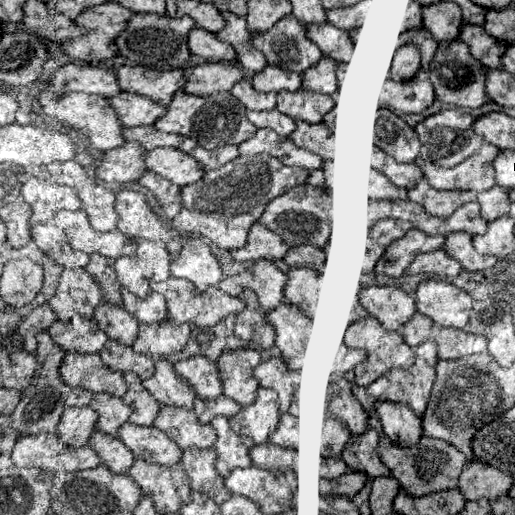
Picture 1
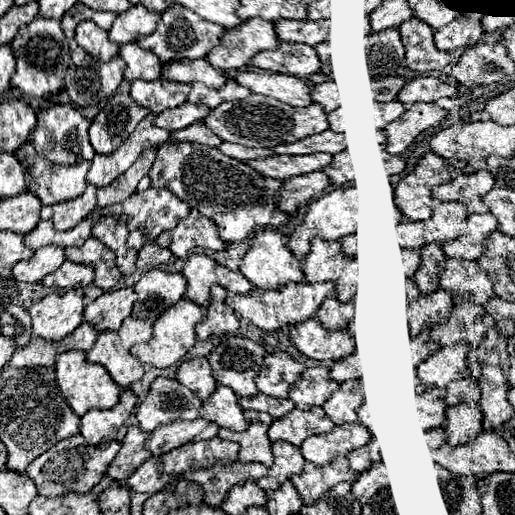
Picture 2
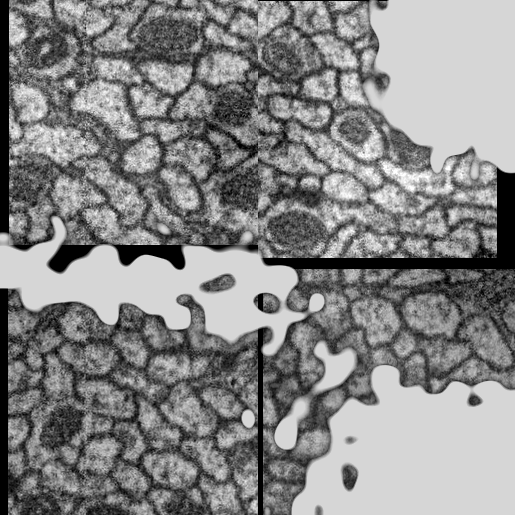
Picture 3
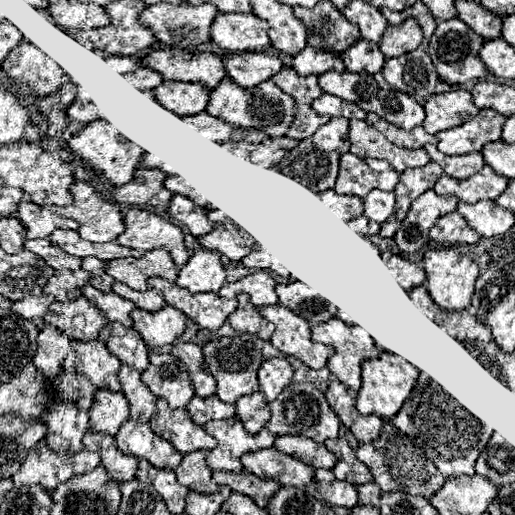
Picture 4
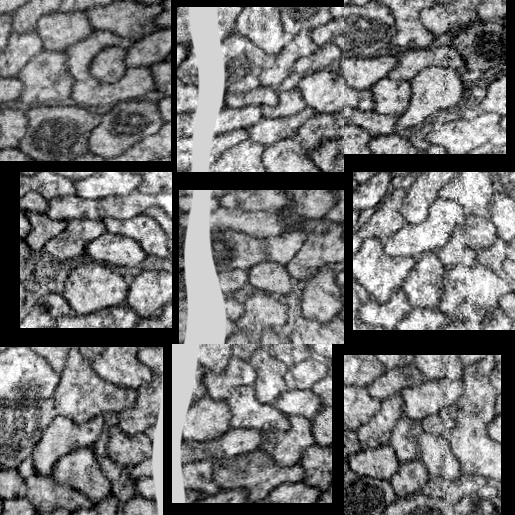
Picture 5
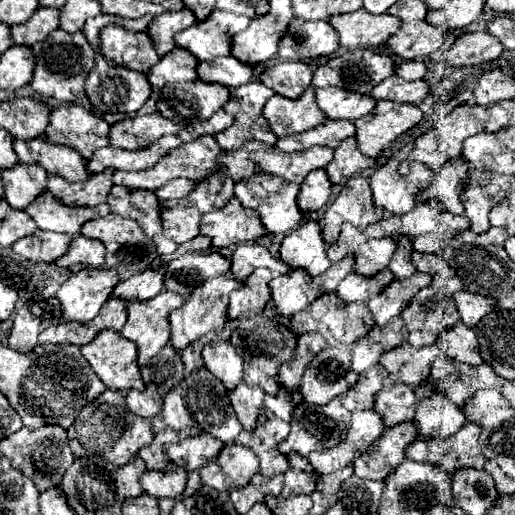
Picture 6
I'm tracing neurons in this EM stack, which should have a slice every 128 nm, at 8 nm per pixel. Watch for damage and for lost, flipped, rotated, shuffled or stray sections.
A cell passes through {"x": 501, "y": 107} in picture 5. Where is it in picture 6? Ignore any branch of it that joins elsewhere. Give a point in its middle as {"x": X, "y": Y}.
{"x": 493, "y": 86}

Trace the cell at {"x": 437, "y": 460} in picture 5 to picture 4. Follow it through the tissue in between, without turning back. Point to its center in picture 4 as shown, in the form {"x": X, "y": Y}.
{"x": 64, "y": 429}

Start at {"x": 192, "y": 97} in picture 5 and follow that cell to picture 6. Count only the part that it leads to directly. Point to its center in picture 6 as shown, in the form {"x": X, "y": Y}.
{"x": 181, "y": 65}

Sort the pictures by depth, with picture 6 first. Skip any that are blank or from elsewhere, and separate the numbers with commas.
6, 4, 2, 1, 3, 5

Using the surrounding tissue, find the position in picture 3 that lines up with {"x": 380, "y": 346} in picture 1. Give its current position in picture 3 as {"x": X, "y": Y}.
{"x": 371, "y": 354}

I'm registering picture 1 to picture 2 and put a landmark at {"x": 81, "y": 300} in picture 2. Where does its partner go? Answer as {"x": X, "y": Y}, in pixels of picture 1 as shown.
{"x": 422, "y": 287}

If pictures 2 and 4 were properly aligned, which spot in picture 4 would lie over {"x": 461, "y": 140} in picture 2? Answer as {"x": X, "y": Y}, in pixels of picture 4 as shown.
{"x": 43, "y": 176}

